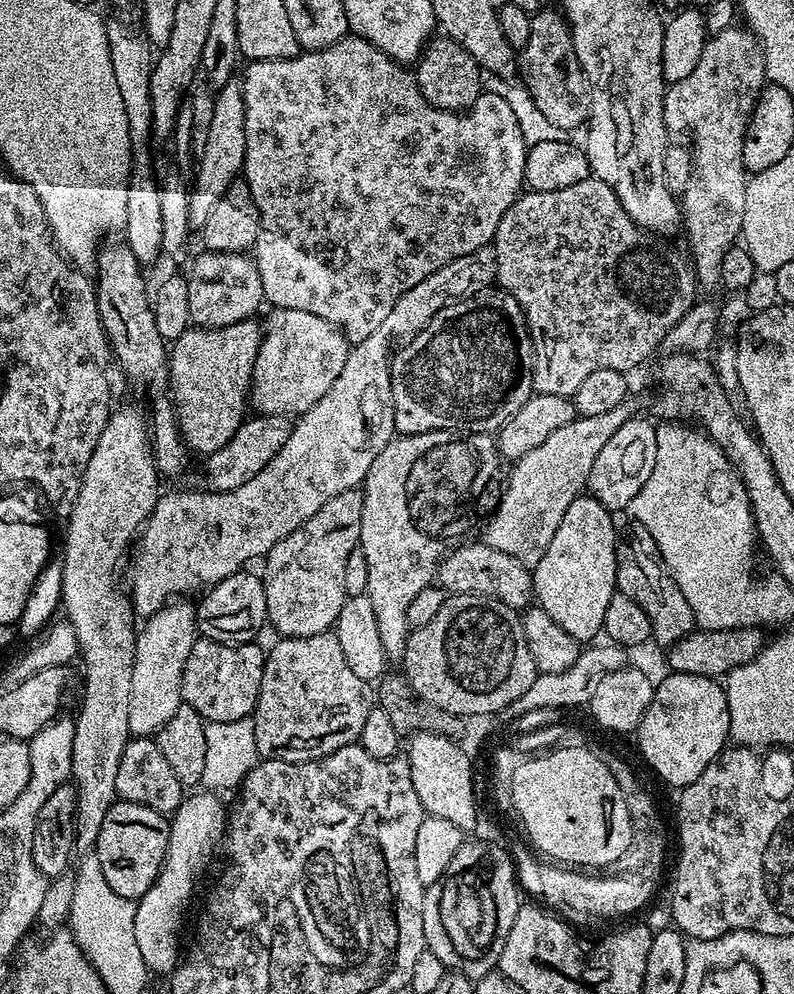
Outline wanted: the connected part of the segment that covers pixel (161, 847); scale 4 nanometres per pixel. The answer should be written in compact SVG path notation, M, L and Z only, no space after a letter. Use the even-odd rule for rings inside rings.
M114 802L102 818L102 830L98 830L94 854L110 890L133 902L156 884L158 874L168 853L168 830L170 824L161 813L146 806Z

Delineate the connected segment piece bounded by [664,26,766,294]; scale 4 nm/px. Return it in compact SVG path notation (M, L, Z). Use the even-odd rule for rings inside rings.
M733 26L722 30L722 34L714 34L709 36L704 44L702 50L702 58L698 58L698 66L694 66L693 72L686 78L682 78L682 82L674 82L668 84L664 93L664 121L668 127L669 133L676 134L676 132L685 132L692 141L690 147L692 149L693 170L690 178L690 186L685 190L682 197L682 228L686 233L688 231L688 244L692 247L691 262L692 267L696 270L696 282L701 289L704 288L705 293L712 294L712 291L717 287L721 287L724 278L724 259L726 258L726 250L732 248L737 241L741 239L741 228L743 226L743 210L746 205L746 192L748 181L750 179L749 173L744 170L744 163L742 162L742 142L746 138L746 126L750 122L750 114L756 105L758 94L763 90L766 83L764 75L764 51L760 48L760 42L748 31L744 26Z

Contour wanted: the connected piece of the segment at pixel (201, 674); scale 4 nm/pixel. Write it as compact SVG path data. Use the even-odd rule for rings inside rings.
M197 638L194 642L194 646L190 650L190 658L186 658L186 666L182 670L182 686L180 687L181 701L185 704L189 704L189 706L206 722L238 722L239 720L249 719L256 711L258 694L262 690L262 670L264 669L264 657L266 652L263 647L260 649L258 645L259 643L256 642L251 644L223 644L222 642Z

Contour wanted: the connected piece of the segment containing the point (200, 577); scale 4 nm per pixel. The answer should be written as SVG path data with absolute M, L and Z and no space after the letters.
M495 247L479 248L477 252L471 252L462 258L454 258L454 262L446 262L446 266L442 266L442 270L434 270L434 274L430 274L430 278L418 282L418 286L406 290L406 294L402 294L402 298L398 298L398 302L394 302L394 310L390 310L390 314L386 314L386 322L382 322L382 326L378 326L378 330L374 330L374 334L370 334L370 338L357 340L349 347L346 366L342 366L342 372L338 374L338 378L334 378L334 384L330 386L330 390L326 390L326 394L322 394L322 398L318 398L318 402L314 402L314 406L310 406L310 410L303 412L299 419L297 419L300 420L297 424L295 421L291 425L282 450L278 450L276 457L261 472L254 474L254 478L250 478L250 482L242 482L242 486L238 486L233 492L207 490L208 492L172 492L169 496L168 493L161 495L160 499L156 501L154 510L148 516L148 520L143 528L140 529L138 539L134 544L134 551L130 556L130 572L132 568L132 592L130 591L130 599L135 615L140 618L150 617L159 608L169 603L170 598L179 597L181 594L188 594L184 592L192 592L195 588L201 587L200 589L203 589L205 586L217 584L222 578L241 571L245 567L244 560L252 560L255 556L260 556L259 558L267 557L268 552L275 544L282 542L282 538L294 534L294 530L298 530L298 526L302 526L307 520L314 518L314 514L318 514L318 510L322 510L322 506L326 502L330 502L330 498L334 498L334 494L342 494L342 490L360 488L363 485L366 474L370 470L370 466L374 466L374 458L378 458L378 454L382 454L382 450L386 450L388 443L397 435L396 423L394 422L394 408L392 406L392 366L390 363L388 340L394 339L395 336L404 336L403 338L415 336L416 333L421 332L426 327L430 322L430 318L434 318L434 314L438 314L438 310L444 308L449 298L470 296L495 284Z

